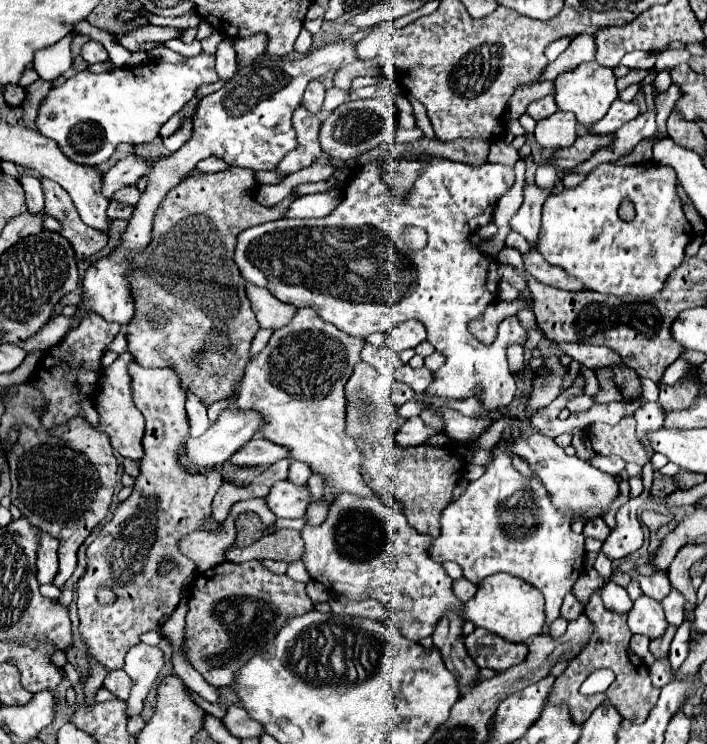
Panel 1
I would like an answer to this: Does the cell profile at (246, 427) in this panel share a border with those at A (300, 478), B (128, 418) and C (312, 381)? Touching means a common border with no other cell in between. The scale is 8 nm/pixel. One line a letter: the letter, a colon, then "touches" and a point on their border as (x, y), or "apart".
A: apart
B: apart
C: touches (254, 411)

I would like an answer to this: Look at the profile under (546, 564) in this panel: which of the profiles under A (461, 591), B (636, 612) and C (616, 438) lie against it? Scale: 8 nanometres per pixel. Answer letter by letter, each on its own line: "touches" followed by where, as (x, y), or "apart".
A: touches (469, 581)
B: apart
C: apart

